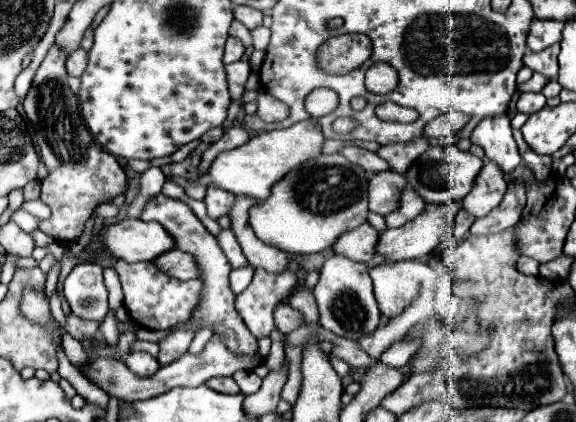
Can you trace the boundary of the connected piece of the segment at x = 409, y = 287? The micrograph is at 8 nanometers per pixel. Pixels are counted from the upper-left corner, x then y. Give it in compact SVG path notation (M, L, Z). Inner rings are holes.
M420 260L390 262L370 270L374 296L384 316L398 316L420 292L422 282L434 282L436 272Z

